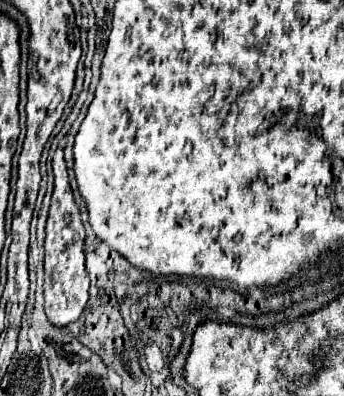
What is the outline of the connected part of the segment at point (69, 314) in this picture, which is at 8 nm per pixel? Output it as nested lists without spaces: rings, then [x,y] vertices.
[[[58,148],[52,158],[54,168],[54,194],[46,222],[46,242],[44,242],[44,308],[48,320],[56,328],[66,328],[76,322],[88,302],[90,278],[84,268],[84,226],[80,222],[80,210],[72,198],[68,170],[64,162],[64,150]]]

